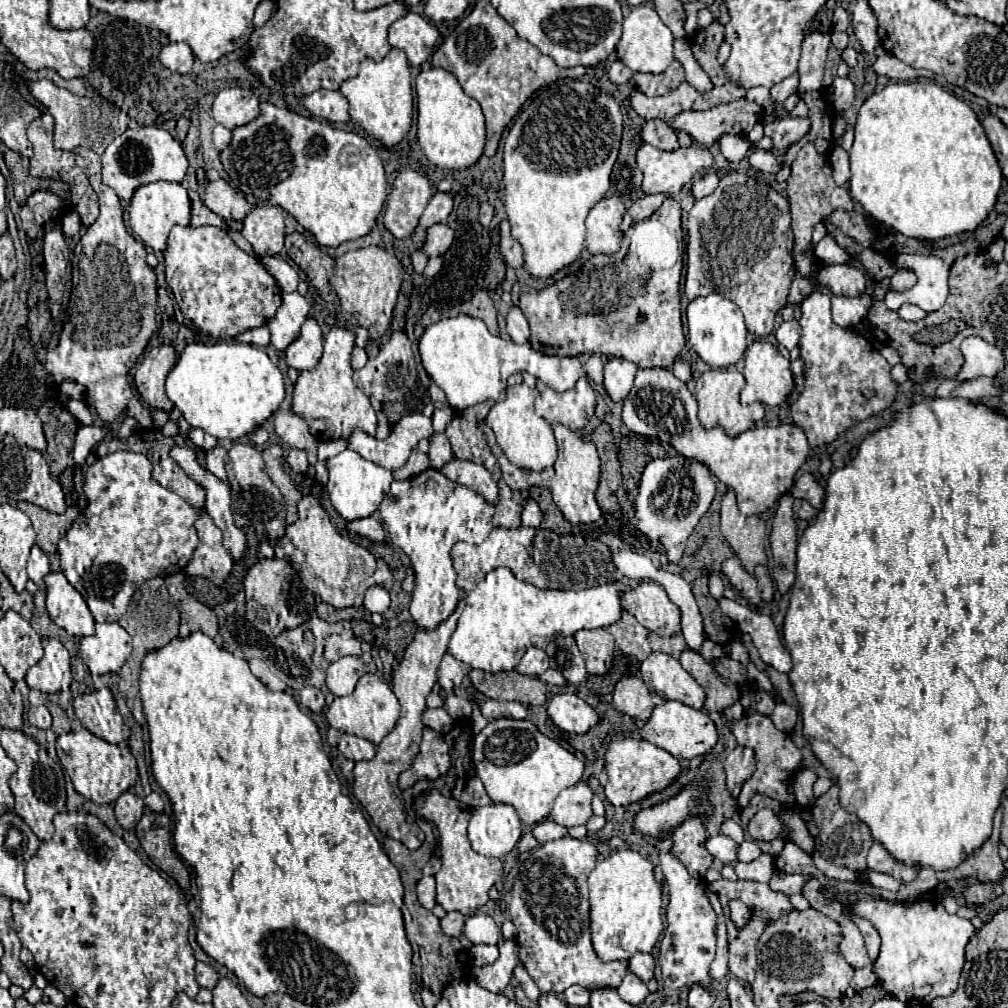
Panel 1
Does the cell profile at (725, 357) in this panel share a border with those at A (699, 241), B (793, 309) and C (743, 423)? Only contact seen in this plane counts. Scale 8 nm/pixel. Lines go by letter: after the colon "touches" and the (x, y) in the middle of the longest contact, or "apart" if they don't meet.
A: touches (730, 300)
B: apart
C: touches (720, 366)

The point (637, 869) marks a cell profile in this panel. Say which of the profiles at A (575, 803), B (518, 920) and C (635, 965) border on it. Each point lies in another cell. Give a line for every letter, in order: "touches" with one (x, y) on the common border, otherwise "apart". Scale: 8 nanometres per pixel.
A: apart
B: touches (589, 925)
C: touches (637, 952)

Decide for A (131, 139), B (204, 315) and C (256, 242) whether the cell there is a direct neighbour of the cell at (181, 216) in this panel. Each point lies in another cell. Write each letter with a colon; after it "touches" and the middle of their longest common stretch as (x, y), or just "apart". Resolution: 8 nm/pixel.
A: touches (151, 182)
B: touches (170, 231)
C: apart

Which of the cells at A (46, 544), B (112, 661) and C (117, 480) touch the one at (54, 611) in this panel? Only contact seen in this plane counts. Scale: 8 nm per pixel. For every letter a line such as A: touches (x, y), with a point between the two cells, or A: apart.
A: apart
B: touches (91, 634)
C: touches (80, 594)

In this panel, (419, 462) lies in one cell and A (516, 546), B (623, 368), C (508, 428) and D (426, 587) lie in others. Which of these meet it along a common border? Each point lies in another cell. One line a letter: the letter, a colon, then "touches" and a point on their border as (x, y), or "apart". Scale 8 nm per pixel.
A: apart
B: apart
C: apart
D: touches (412, 476)

